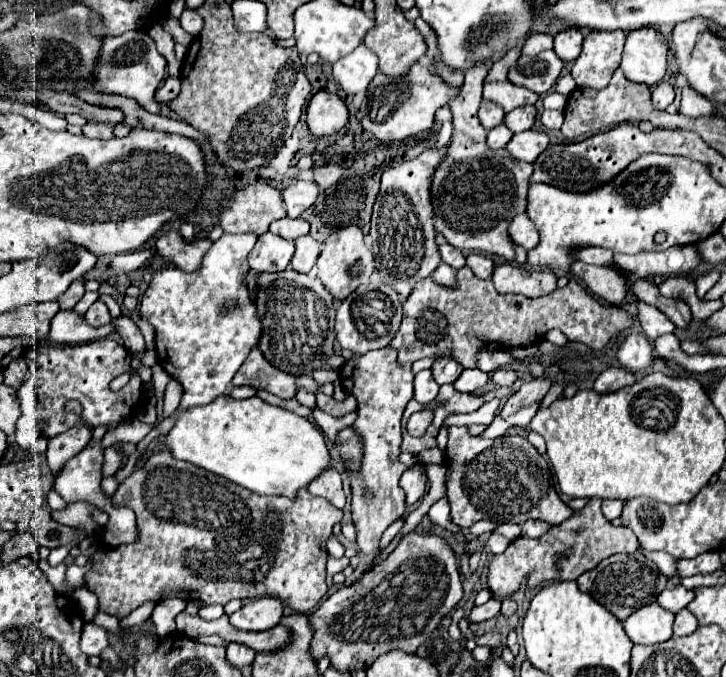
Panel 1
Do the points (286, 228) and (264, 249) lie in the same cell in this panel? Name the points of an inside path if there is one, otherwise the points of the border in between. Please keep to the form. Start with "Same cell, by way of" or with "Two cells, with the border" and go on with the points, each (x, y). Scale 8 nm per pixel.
Two cells, with the border (269, 231), (271, 231), (273, 234), (276, 234), (277, 236), (281, 236), (281, 238), (286, 238), (287, 240), (294, 241)

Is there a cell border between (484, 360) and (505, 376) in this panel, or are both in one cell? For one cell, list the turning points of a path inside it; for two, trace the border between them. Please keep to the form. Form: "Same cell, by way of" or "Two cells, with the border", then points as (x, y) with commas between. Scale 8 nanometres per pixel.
Two cells, with the border (491, 375), (495, 370), (498, 370), (503, 366), (515, 366)

